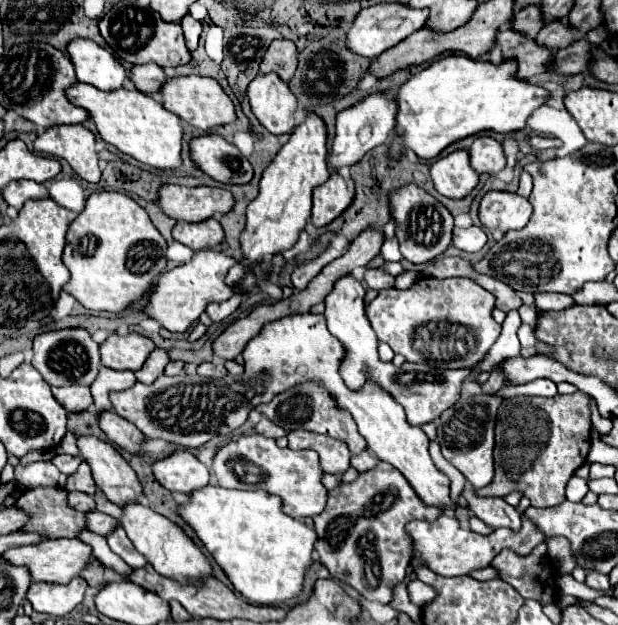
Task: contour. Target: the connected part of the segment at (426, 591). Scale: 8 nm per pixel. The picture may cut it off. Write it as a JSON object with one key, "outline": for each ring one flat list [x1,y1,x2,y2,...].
{"outline":[[417,578,407,584,407,592,409,592,411,604,415,604,415,606,423,606,425,602,429,602,429,600,435,598,435,590,433,590,431,586,423,584,423,582,417,580]]}

